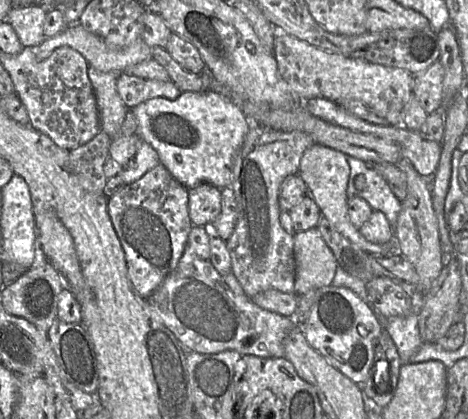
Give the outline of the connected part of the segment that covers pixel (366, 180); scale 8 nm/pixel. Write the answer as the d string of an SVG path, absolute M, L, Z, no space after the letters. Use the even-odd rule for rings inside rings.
M347 156L347 162L350 169L347 198L359 196L365 199L373 210L381 211L386 216L394 230L401 202L375 170L373 164L367 164L352 156Z

